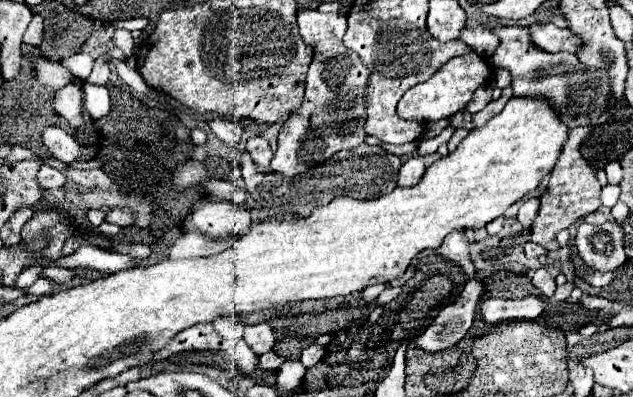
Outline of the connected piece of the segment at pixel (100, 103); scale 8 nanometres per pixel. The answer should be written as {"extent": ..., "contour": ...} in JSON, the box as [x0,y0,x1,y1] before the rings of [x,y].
{"extent":[81,81,111,119],"contour":[[[83,81],[81,89],[83,89],[83,93],[85,93],[85,111],[87,111],[93,119],[105,117],[105,115],[109,113],[109,109],[111,109],[109,89],[103,87],[103,85],[87,83],[87,81]]]}

